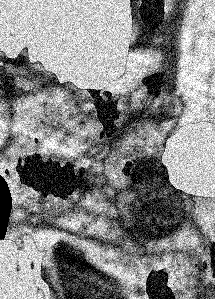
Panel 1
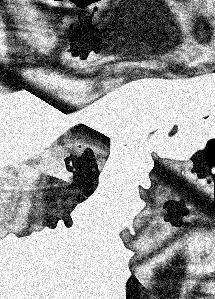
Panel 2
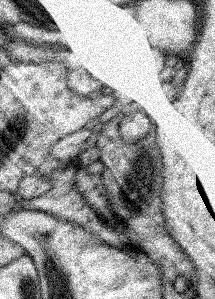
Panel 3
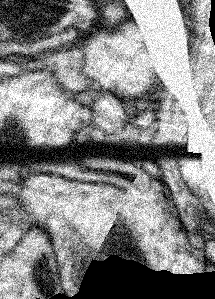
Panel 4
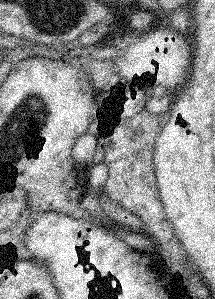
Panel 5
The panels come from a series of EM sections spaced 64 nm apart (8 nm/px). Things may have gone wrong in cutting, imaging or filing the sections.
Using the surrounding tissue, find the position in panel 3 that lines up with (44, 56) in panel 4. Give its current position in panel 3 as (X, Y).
(60, 49)

